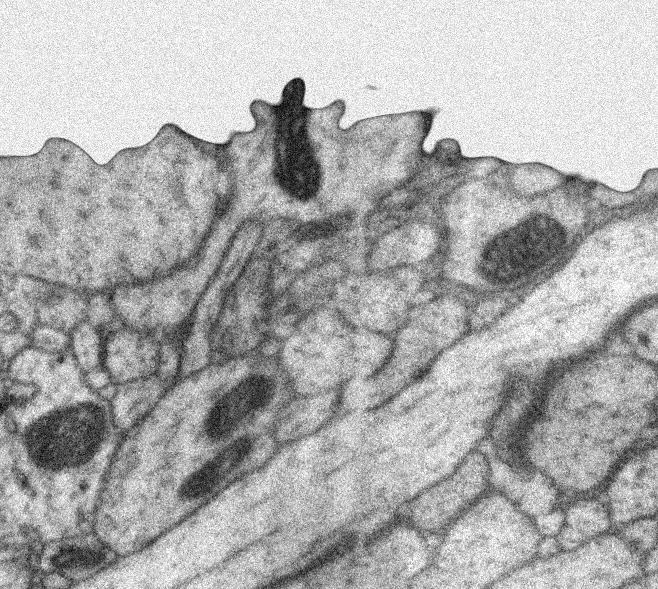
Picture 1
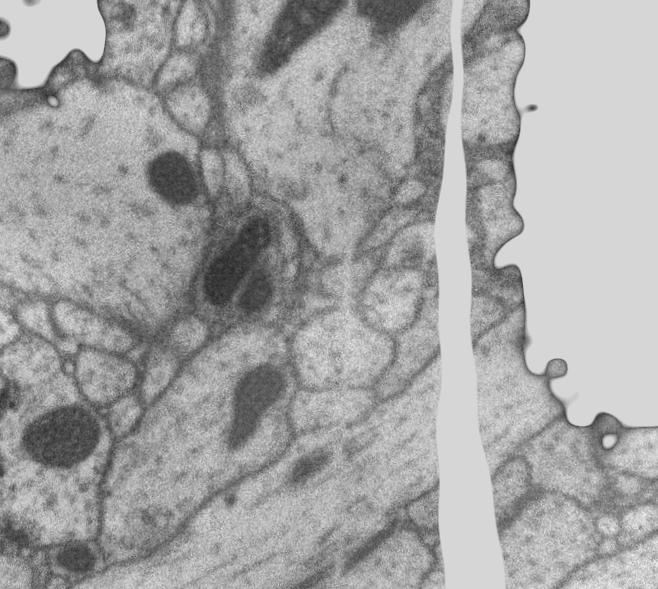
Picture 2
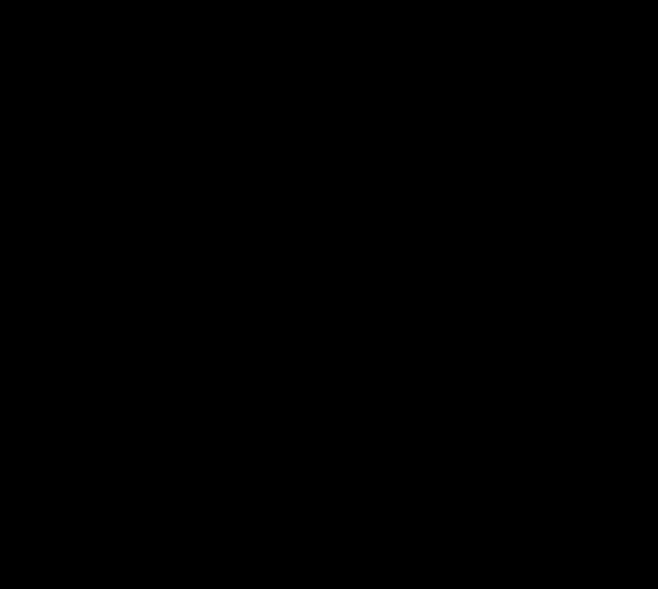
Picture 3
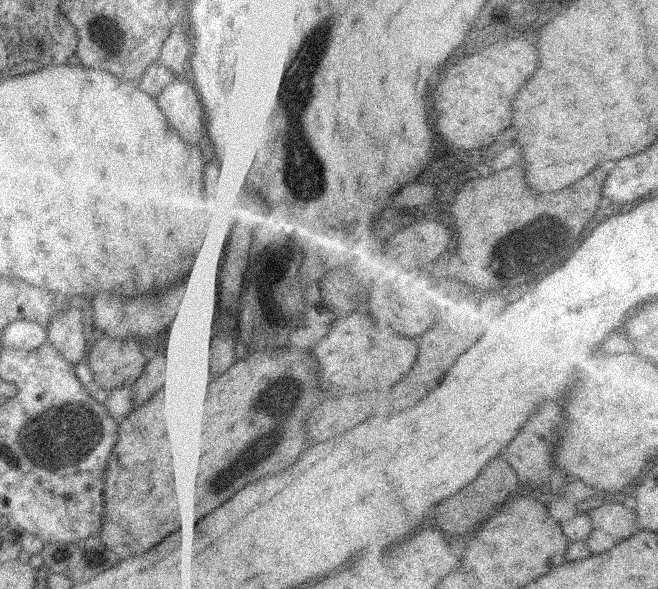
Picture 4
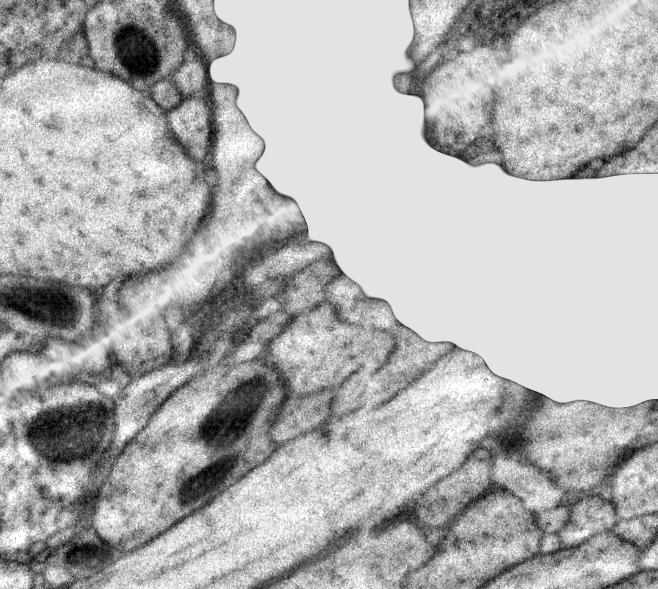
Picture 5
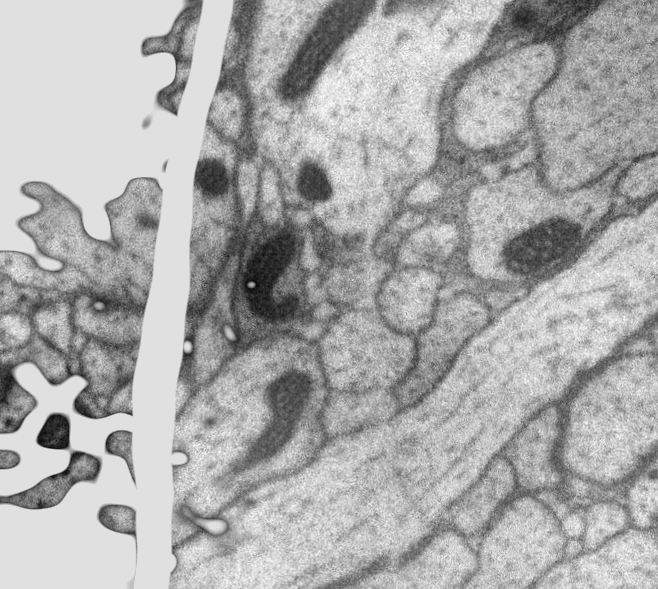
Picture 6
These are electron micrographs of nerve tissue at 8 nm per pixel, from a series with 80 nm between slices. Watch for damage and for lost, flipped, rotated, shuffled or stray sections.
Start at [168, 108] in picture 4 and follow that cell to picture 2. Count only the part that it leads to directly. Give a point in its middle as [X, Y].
[191, 106]

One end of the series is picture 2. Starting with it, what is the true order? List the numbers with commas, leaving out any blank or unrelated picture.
2, 6, 4, 1, 5

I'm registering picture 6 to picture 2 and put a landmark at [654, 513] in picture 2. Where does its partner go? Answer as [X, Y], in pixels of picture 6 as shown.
[626, 514]

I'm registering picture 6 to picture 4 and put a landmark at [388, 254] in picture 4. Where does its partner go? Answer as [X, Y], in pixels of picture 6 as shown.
[390, 253]

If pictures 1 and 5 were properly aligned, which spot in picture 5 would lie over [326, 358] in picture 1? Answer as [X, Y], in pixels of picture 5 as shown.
[333, 354]

